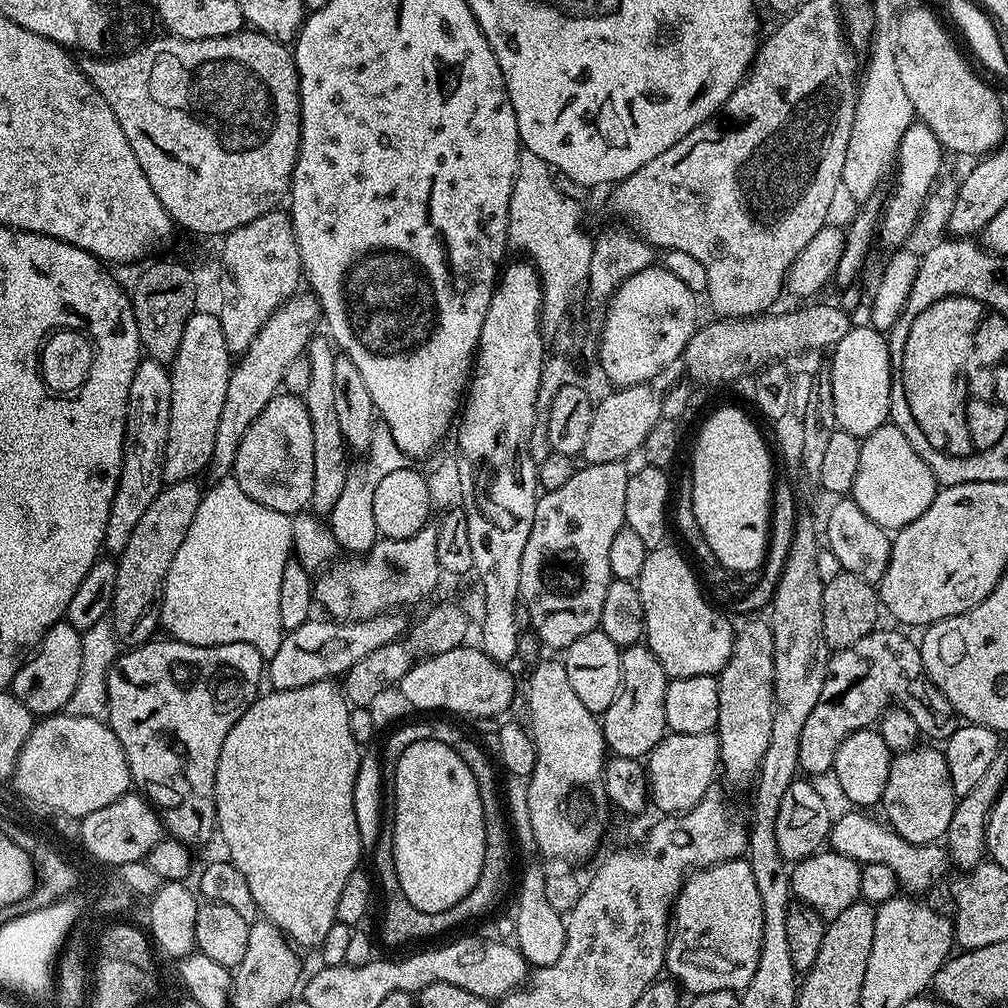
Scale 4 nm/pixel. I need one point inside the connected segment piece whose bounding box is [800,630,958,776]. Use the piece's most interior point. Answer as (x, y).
(862, 680)

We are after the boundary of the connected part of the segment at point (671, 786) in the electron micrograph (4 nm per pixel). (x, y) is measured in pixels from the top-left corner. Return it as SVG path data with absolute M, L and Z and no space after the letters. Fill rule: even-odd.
M669 731L654 746L654 750L646 757L646 767L648 769L648 790L650 800L653 805L661 808L664 814L679 814L689 812L706 793L713 791L712 784L718 780L720 766L720 739L716 737L715 731L703 732L702 734L682 734L681 732Z

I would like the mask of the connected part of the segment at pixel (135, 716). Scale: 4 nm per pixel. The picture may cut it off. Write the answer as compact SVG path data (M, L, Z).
M153 638L147 644L137 644L127 649L128 653L117 655L108 675L108 718L107 725L118 738L122 750L126 754L126 762L130 766L132 783L146 797L149 804L155 806L162 813L163 827L167 835L173 840L180 840L183 844L195 846L204 844L217 831L216 822L216 771L218 758L222 754L222 742L226 742L226 734L242 718L242 714L253 704L256 697L261 695L260 679L266 676L266 657L258 654L254 646L246 642L230 642L222 646L190 646L181 640L171 638Z

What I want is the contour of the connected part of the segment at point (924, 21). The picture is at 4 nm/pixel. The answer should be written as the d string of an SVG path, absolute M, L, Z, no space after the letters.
M928 8L901 12L896 21L896 61L902 90L910 97L919 123L934 130L941 149L980 158L1005 143L1004 108L996 92L972 73L940 20Z

